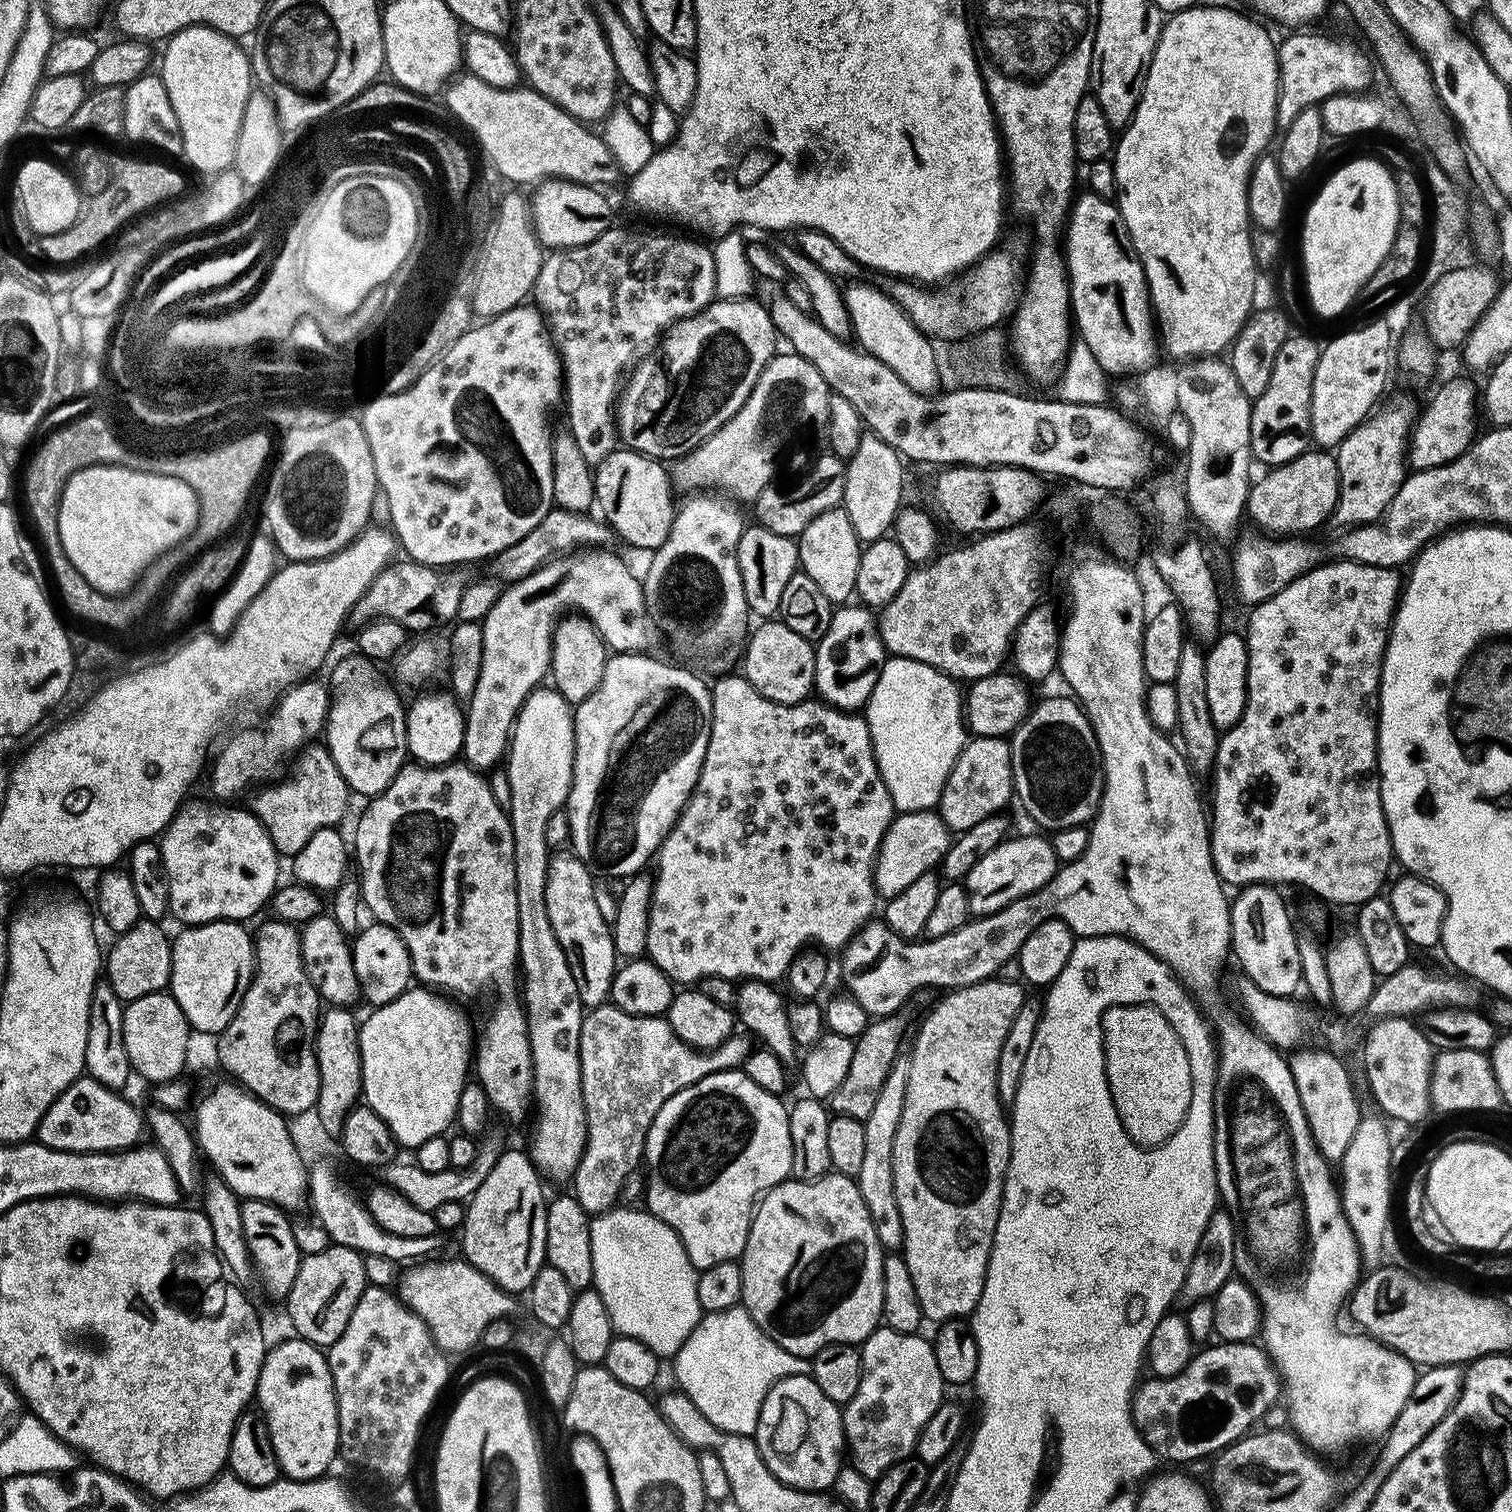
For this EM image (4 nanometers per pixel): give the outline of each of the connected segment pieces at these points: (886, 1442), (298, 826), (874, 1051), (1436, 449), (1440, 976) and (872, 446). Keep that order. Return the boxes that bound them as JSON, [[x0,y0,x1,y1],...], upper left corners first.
[[842,1326,946,1482],[250,743,350,858],[830,1014,904,1120],[1406,380,1478,469],[1366,962,1477,1020],[842,434,904,545]]

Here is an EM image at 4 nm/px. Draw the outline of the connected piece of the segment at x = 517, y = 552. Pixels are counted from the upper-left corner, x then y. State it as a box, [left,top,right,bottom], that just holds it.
[490,508,614,584]

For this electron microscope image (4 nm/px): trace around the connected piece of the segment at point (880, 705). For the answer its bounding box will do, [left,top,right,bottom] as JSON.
[866,656,966,813]

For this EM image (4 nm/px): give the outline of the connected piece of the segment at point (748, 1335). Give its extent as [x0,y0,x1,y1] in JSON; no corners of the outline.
[674,1306,812,1436]

